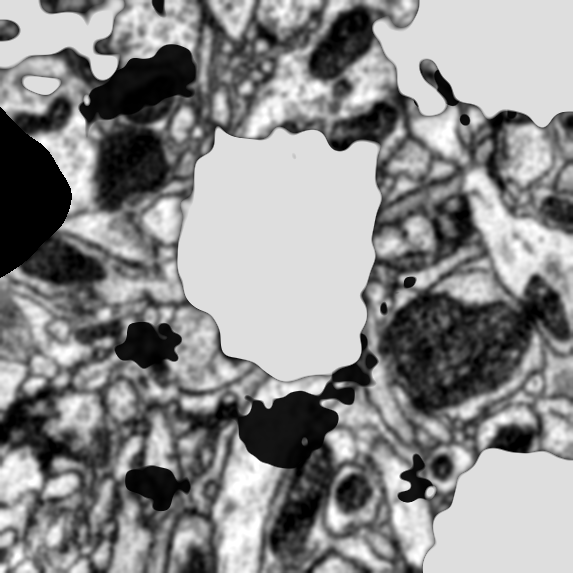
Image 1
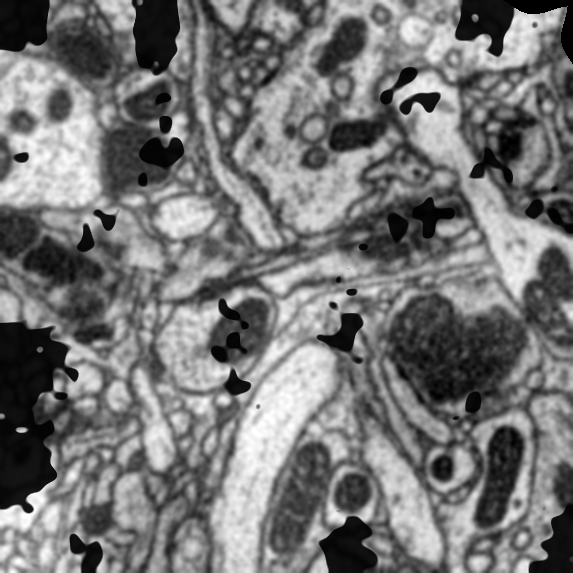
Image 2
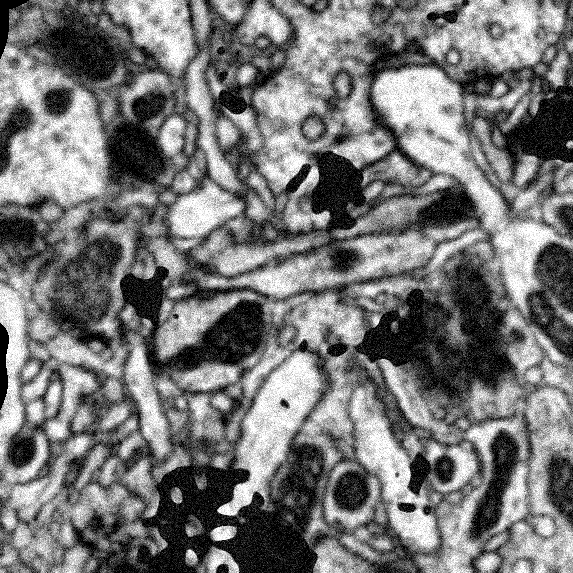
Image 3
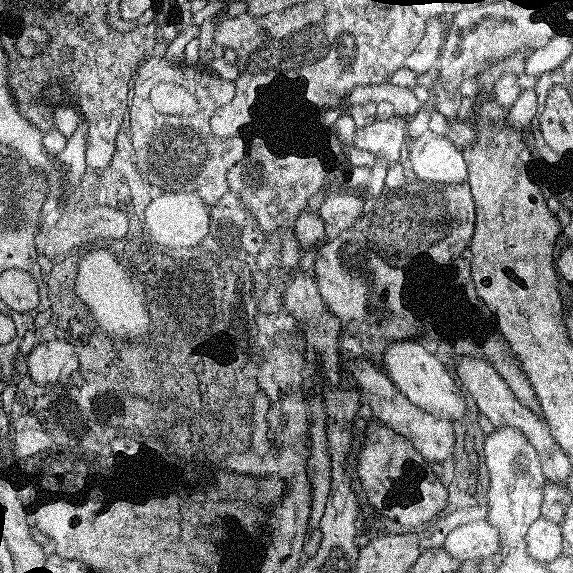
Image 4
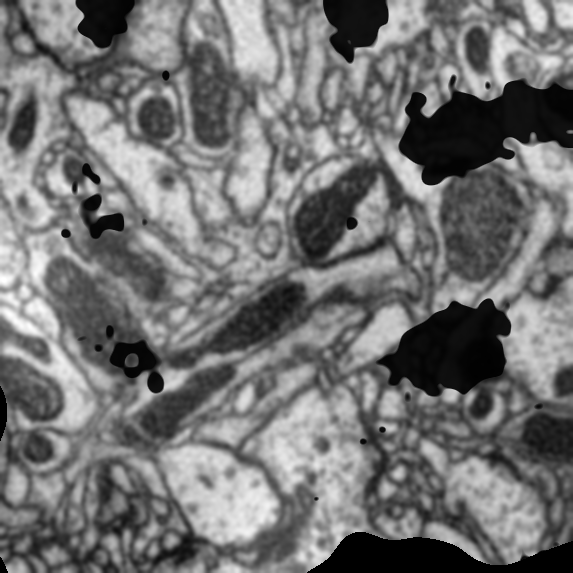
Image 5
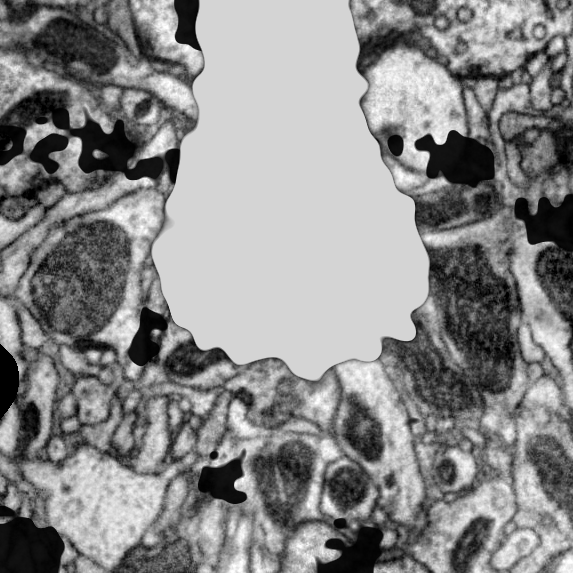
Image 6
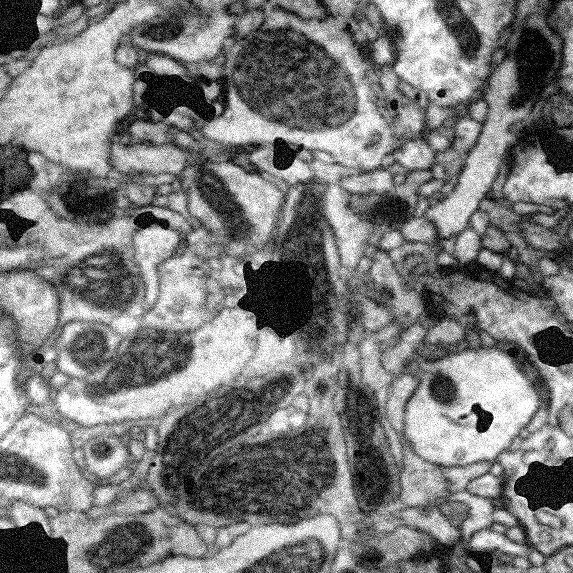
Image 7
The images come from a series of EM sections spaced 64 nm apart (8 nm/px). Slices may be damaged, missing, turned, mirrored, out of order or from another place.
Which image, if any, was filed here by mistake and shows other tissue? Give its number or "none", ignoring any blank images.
4

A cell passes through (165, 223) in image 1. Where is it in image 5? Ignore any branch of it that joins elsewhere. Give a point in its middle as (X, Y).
(392, 324)

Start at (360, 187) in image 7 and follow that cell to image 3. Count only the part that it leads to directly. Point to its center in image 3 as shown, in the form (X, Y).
(183, 183)

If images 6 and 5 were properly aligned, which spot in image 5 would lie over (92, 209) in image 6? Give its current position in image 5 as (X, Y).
(496, 291)

